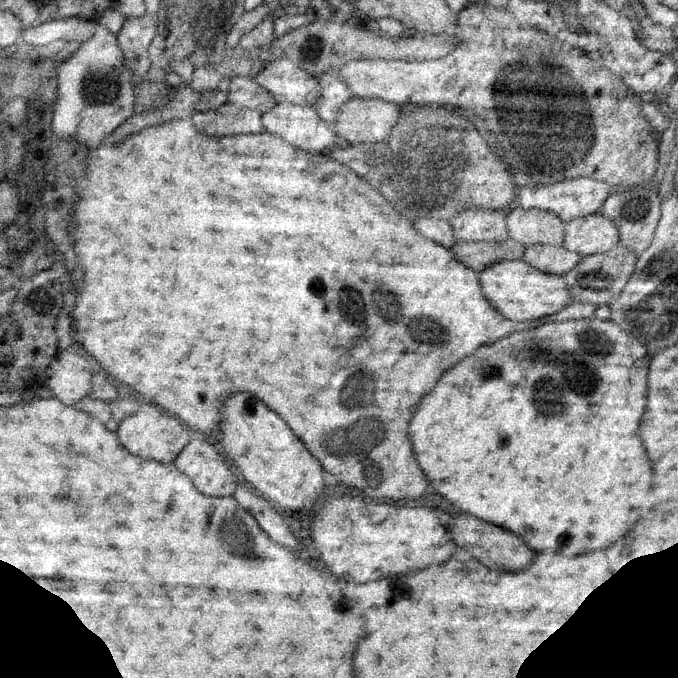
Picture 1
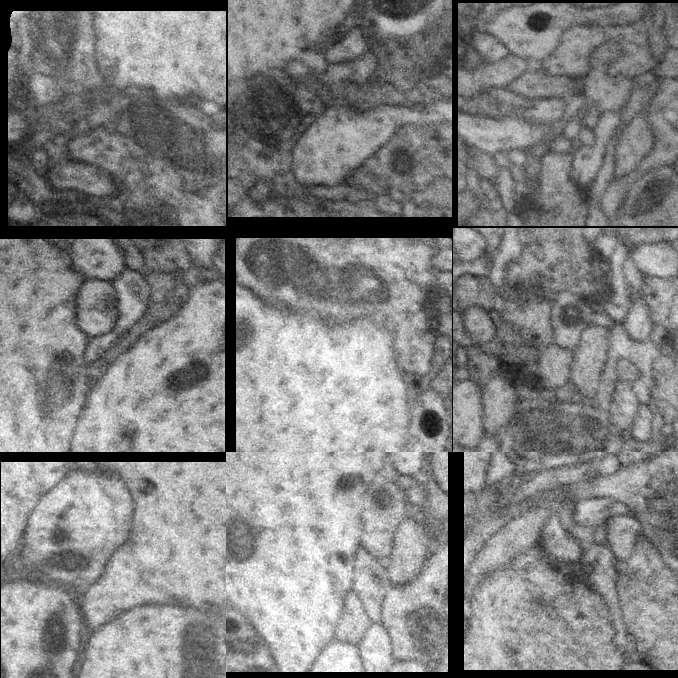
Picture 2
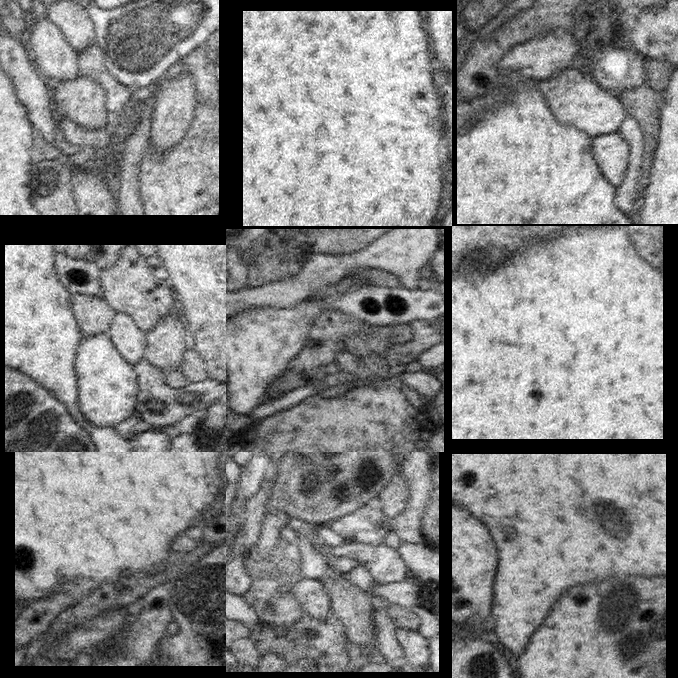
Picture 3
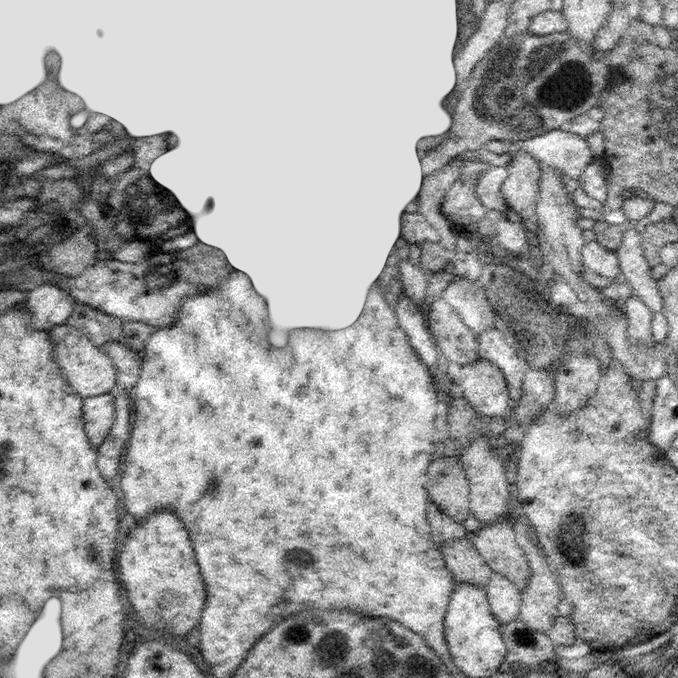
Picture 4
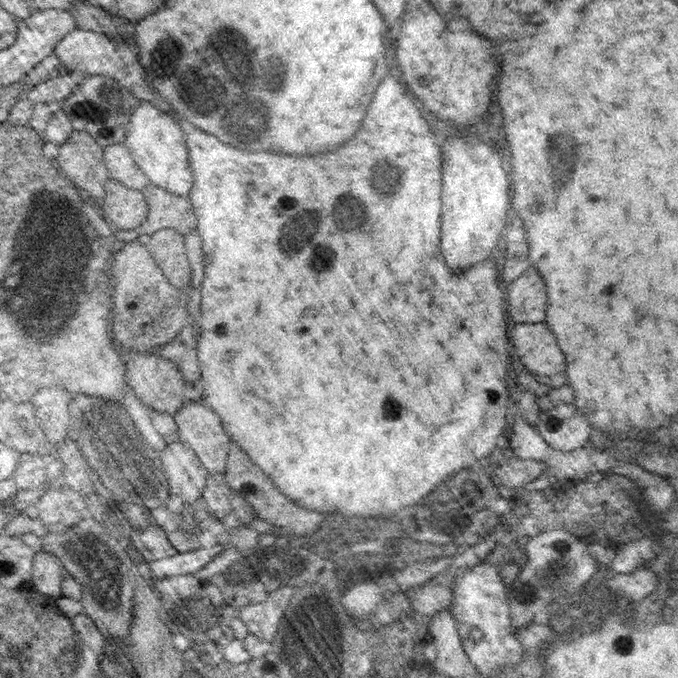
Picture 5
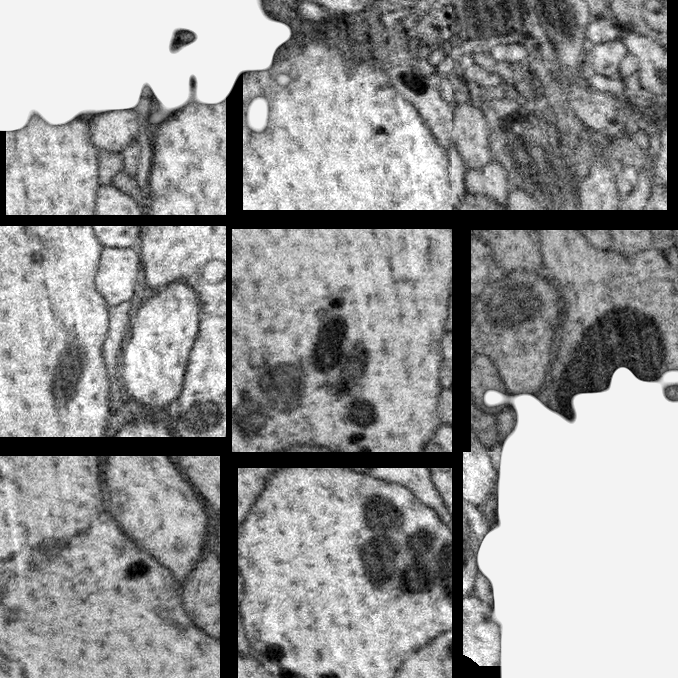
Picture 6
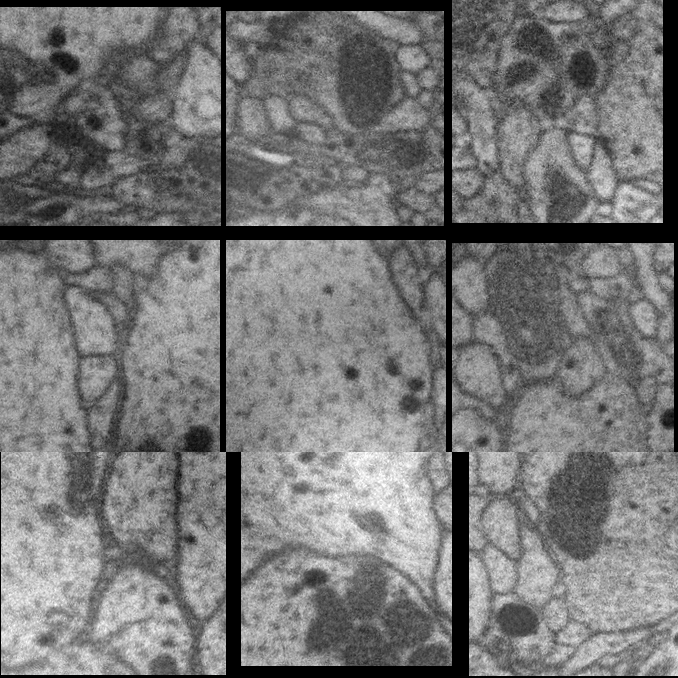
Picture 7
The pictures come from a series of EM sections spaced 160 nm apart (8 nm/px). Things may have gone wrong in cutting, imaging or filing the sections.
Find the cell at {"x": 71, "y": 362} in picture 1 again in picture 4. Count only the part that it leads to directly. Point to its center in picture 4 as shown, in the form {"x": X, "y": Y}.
{"x": 49, "y": 306}

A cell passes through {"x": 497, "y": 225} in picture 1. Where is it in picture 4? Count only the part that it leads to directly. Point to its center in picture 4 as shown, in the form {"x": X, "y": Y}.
{"x": 447, "y": 485}

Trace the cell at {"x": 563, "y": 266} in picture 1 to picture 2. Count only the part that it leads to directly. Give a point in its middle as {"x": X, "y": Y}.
{"x": 375, "y": 652}

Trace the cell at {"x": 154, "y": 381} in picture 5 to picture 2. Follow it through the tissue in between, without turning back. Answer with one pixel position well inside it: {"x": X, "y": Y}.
{"x": 469, "y": 458}

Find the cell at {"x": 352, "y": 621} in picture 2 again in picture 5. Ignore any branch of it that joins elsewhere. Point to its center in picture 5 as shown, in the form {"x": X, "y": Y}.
{"x": 163, "y": 209}

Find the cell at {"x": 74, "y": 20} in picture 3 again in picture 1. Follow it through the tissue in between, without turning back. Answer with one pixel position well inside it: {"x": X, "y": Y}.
{"x": 288, "y": 82}

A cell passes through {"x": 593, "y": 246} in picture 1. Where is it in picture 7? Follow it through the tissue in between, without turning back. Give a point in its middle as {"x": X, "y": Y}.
{"x": 538, "y": 573}

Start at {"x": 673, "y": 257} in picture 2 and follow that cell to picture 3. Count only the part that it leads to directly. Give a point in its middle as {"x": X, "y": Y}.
{"x": 370, "y": 526}

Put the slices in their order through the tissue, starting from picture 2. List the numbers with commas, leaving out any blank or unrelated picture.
2, 3, 4, 7, 5, 6, 1

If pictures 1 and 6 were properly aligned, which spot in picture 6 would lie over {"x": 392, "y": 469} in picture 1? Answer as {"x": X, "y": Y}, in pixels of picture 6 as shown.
{"x": 221, "y": 425}

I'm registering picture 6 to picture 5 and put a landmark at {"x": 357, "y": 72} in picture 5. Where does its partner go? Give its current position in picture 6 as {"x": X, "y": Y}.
{"x": 264, "y": 555}

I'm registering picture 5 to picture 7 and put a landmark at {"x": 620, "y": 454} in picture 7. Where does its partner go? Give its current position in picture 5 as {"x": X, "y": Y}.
{"x": 19, "y": 289}

